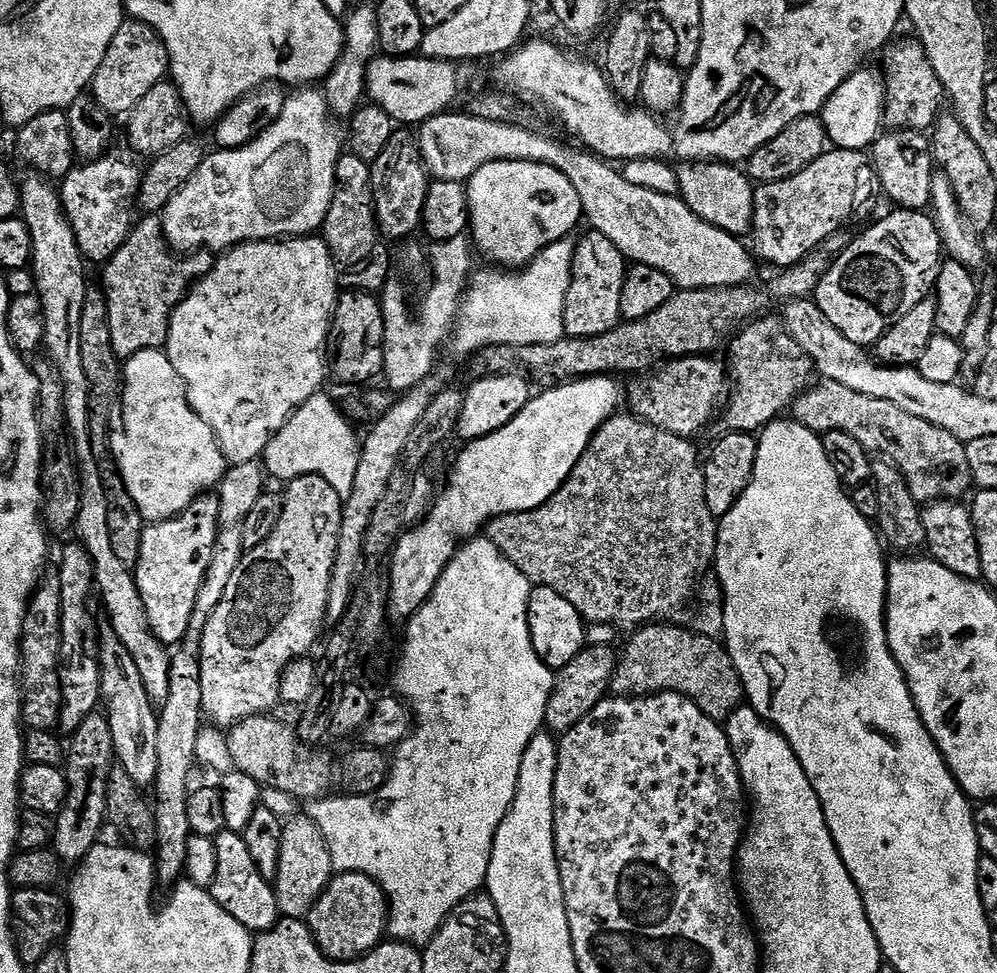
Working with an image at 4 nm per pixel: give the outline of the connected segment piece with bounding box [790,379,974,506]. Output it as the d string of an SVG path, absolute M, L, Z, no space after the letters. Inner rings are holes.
M821 379L798 397L790 409L790 416L796 423L806 426L806 430L817 434L841 432L850 434L850 438L858 438L869 453L879 454L895 464L906 478L910 494L914 494L921 506L938 500L960 502L973 491L974 481L966 445L954 438L954 434L946 434L942 426L934 426L934 422L926 422L926 418L906 414L906 410L894 406L894 402L882 402L882 398L870 398L833 380Z

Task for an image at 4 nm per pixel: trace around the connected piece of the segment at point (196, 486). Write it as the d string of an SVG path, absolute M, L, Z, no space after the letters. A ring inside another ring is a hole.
M147 348L127 357L122 368L122 395L118 408L121 413L124 411L124 436L117 435L113 439L112 454L116 457L122 482L145 522L174 518L188 509L197 496L211 493L219 485L230 467L228 459L222 454L214 430L210 430L190 406L184 383L180 381L178 370L174 370L167 351Z

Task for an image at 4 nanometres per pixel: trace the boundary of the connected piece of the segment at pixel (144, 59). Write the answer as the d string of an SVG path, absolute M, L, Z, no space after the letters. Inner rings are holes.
M128 18L121 24L118 34L114 34L110 50L106 50L106 58L102 58L102 66L98 66L98 74L92 79L90 94L109 116L123 117L142 102L153 86L162 83L169 72L168 51L156 30L146 26L146 22Z

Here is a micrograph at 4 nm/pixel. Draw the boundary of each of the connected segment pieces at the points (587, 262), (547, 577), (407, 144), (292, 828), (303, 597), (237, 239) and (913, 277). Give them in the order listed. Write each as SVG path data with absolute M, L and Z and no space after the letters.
M588 230L584 237L576 240L576 253L572 263L572 277L570 278L570 290L566 294L566 306L564 307L564 330L570 336L593 336L594 334L606 334L606 330L616 327L621 323L620 307L622 306L622 282L626 271L624 255L606 238L606 234L595 230Z
M617 414L601 426L589 442L587 450L582 458L574 466L574 470L568 475L568 481L553 494L552 499L542 506L538 506L529 512L518 514L506 514L499 516L497 520L491 520L486 529L487 539L498 546L498 550L534 586L558 590L574 610L584 617L585 621L596 623L596 626L611 626L613 629L628 628L627 630L639 630L645 624L664 622L672 616L692 595L697 595L698 581L705 575L704 571L713 567L716 558L716 533L718 531L718 517L710 514L710 506L706 506L706 482L704 481L704 466L702 456L696 453L695 443L692 440L682 438L678 434L670 434L666 430L658 430L658 426L650 426L650 422L639 420L631 414Z
M397 127L396 132L386 142L386 150L371 161L373 210L376 224L385 241L404 240L407 236L419 233L422 228L422 210L426 206L426 194L430 177L420 157L420 141L415 131L407 127Z
M296 814L285 823L282 834L282 854L274 881L276 901L281 917L304 920L308 911L318 902L334 875L332 859L326 838L307 814Z
M320 476L294 478L286 484L282 495L282 518L278 518L274 534L270 534L262 546L245 551L238 570L230 577L218 610L214 610L214 618L210 618L200 638L202 706L205 717L212 719L211 723L220 730L231 729L239 720L251 716L271 713L281 701L280 680L284 669L290 662L307 657L311 653L308 651L321 643L320 631L326 628L331 571L338 554L345 501L340 500L333 486Z
M308 86L303 90L293 92L296 93L293 96L291 93L285 99L284 105L282 106L282 114L278 114L275 122L261 136L256 136L246 146L242 146L241 148L221 148L219 150L209 151L204 157L202 166L198 166L198 170L194 170L194 174L184 183L182 190L178 190L178 194L174 194L174 198L170 198L170 202L163 210L162 219L164 221L164 238L168 242L168 247L173 252L177 254L191 254L197 250L207 250L217 254L223 254L230 248L236 248L239 244L249 244L255 240L303 238L319 233L323 229L324 219L335 197L336 167L342 155L342 132L341 129L340 132L336 129L337 121L334 119L332 113L328 111L328 103L326 102L323 91Z
M892 210L860 237L849 239L846 250L830 266L814 297L817 306L861 346L875 346L894 322L906 318L918 302L929 299L942 263L942 241L936 221L927 211Z

